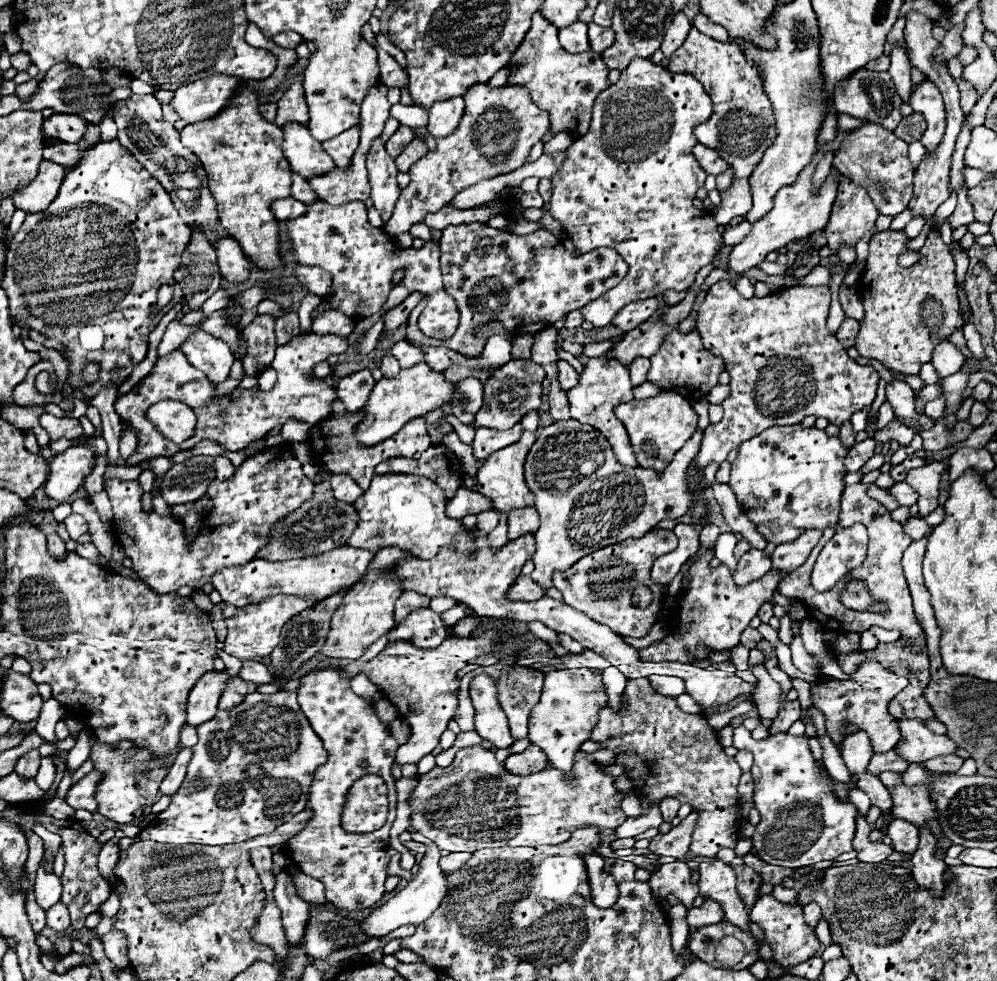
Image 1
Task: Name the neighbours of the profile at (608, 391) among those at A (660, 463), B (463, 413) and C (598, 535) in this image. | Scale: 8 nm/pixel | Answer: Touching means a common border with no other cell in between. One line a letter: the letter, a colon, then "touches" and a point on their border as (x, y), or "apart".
A: touches (626, 429)
B: apart
C: touches (605, 439)

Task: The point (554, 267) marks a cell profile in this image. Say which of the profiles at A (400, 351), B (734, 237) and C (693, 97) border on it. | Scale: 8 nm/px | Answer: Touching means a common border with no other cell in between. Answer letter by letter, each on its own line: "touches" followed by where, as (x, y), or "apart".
A: touches (412, 342)
B: apart
C: touches (623, 276)

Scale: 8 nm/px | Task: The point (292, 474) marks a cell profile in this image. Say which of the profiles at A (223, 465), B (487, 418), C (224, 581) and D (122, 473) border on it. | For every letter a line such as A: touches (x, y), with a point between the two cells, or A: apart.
A: touches (227, 479)
B: apart
C: touches (230, 567)
D: touches (120, 479)

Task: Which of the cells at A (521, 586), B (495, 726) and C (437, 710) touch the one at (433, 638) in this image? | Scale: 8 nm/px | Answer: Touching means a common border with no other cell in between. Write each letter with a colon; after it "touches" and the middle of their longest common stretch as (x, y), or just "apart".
A: apart
B: apart
C: touches (420, 647)

